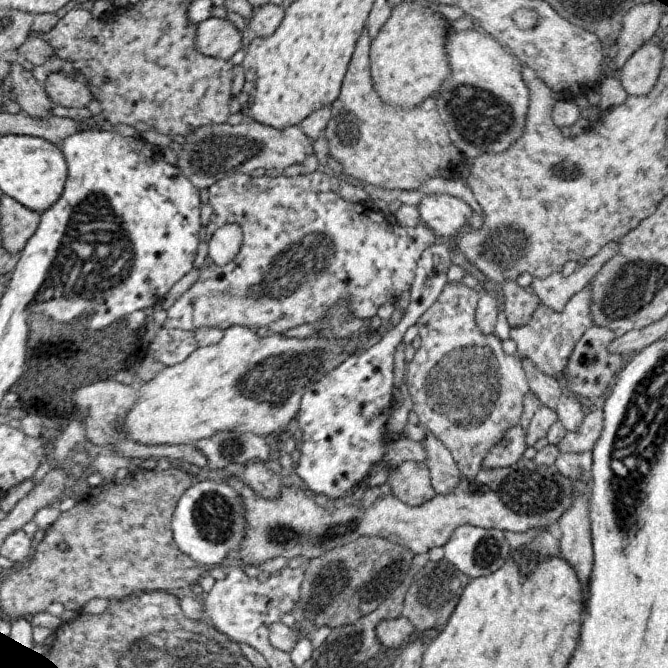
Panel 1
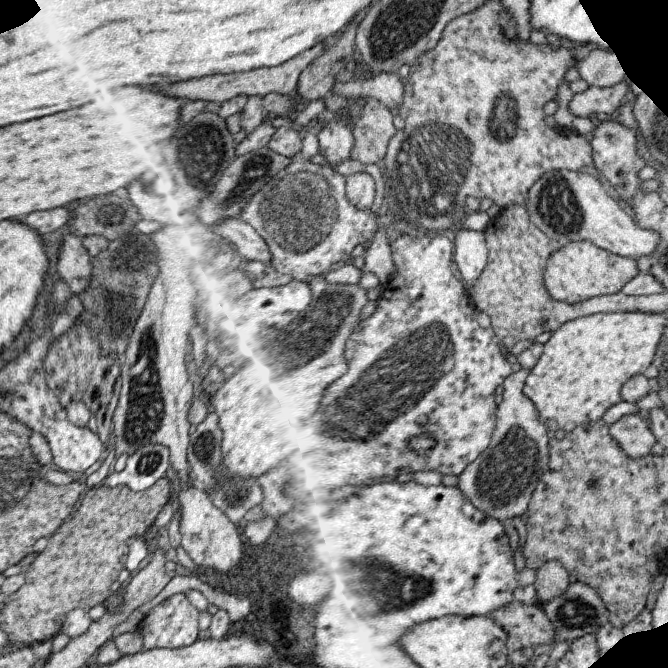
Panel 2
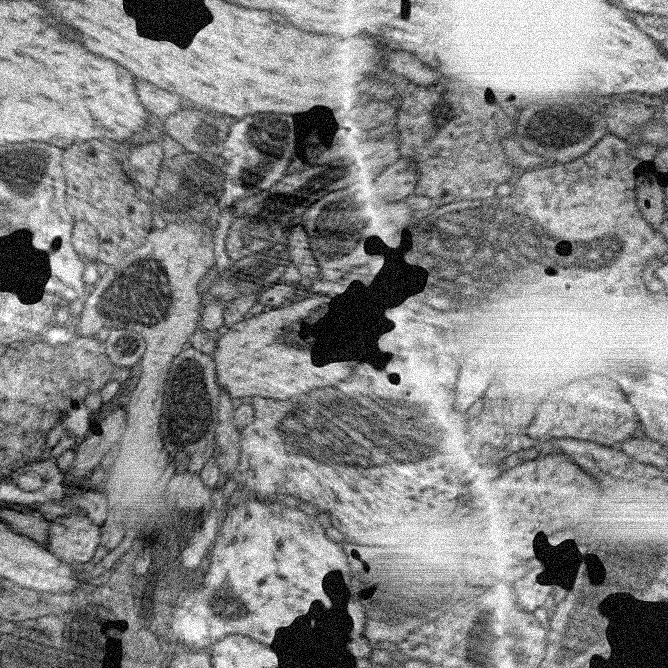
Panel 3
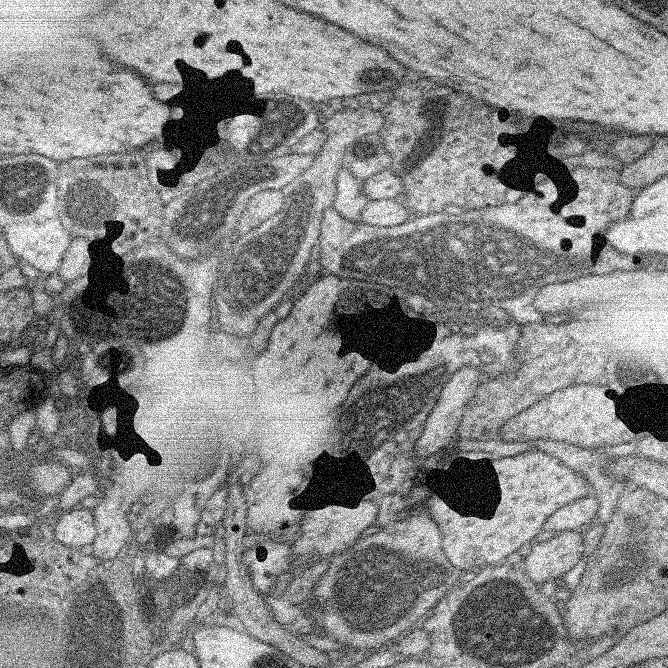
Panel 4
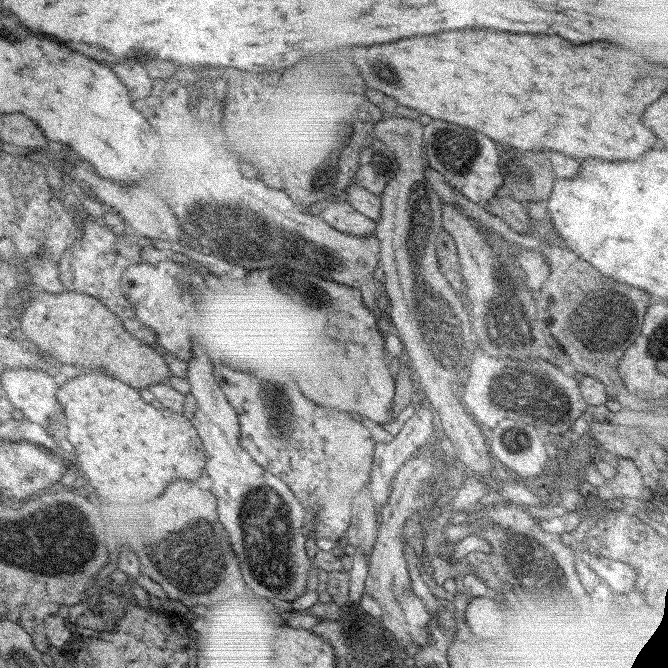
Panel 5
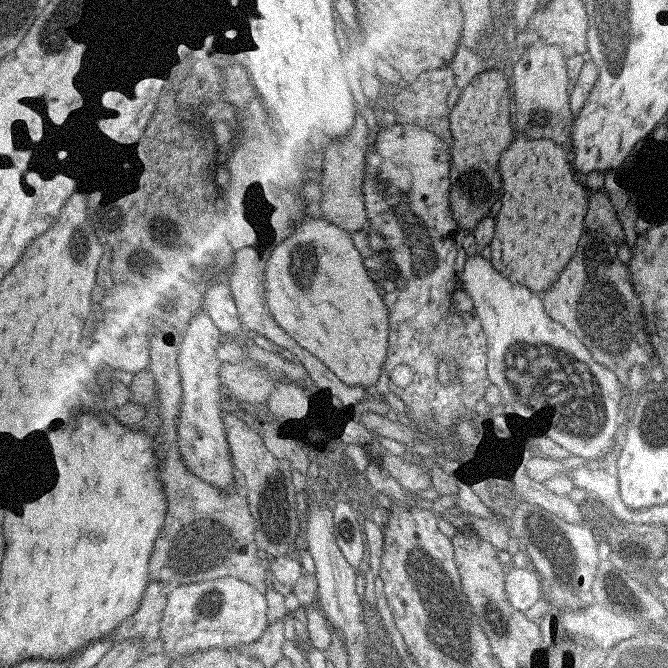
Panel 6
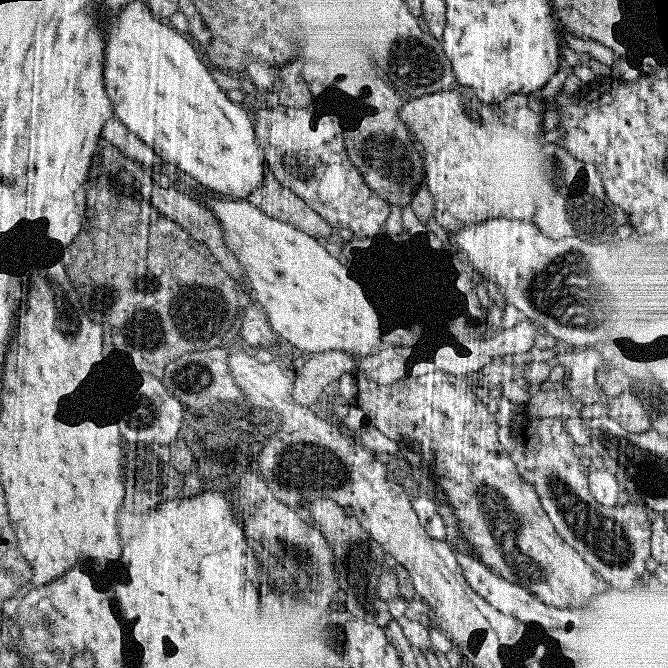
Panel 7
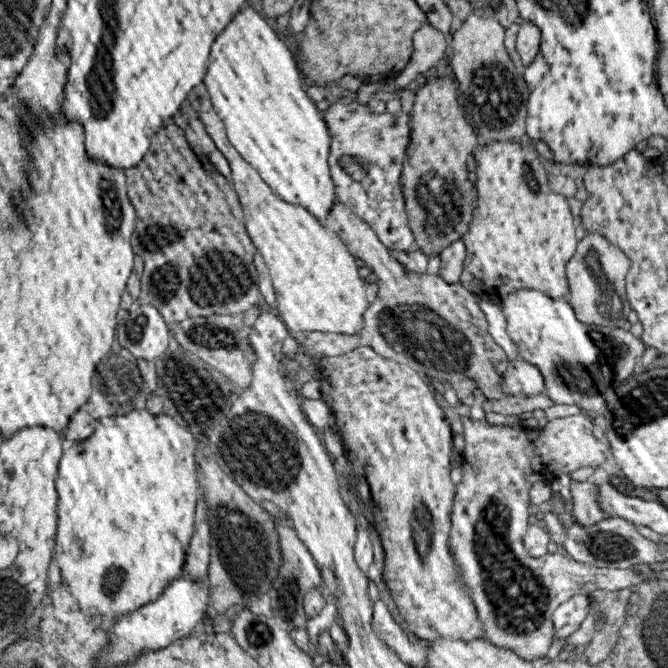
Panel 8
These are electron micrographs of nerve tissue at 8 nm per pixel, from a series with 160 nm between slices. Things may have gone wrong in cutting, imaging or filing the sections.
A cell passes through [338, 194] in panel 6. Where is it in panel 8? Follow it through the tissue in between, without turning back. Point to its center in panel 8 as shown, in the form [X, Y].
[433, 325]

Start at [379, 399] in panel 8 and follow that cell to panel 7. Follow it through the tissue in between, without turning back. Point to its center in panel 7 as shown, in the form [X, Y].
[502, 516]

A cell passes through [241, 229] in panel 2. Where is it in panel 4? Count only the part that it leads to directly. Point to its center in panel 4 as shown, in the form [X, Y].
[496, 256]

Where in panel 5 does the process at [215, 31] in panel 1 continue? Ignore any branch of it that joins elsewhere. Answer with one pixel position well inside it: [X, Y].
[13, 430]

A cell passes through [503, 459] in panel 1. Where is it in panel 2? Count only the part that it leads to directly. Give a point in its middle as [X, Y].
[249, 173]

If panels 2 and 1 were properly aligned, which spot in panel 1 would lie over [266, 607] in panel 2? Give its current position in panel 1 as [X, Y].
[47, 354]

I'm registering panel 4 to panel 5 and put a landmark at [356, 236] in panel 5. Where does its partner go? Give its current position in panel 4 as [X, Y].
[353, 226]

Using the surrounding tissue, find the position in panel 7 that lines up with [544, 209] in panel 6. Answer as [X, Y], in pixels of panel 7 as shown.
[471, 143]

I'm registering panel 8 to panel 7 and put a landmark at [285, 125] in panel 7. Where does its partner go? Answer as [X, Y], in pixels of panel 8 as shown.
[353, 136]

